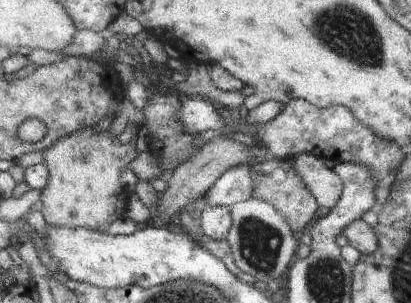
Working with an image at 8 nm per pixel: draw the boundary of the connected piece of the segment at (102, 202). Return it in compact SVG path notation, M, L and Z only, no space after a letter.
M93 127L78 130L43 152L43 163L50 170L50 181L49 186L42 191L41 202L43 205L40 211L49 226L68 229L86 228L106 233L111 223L125 218L130 195L123 188L122 173L128 170L129 163L132 163L141 152L135 143L119 145L117 139L109 137L108 131L92 133L91 128Z

